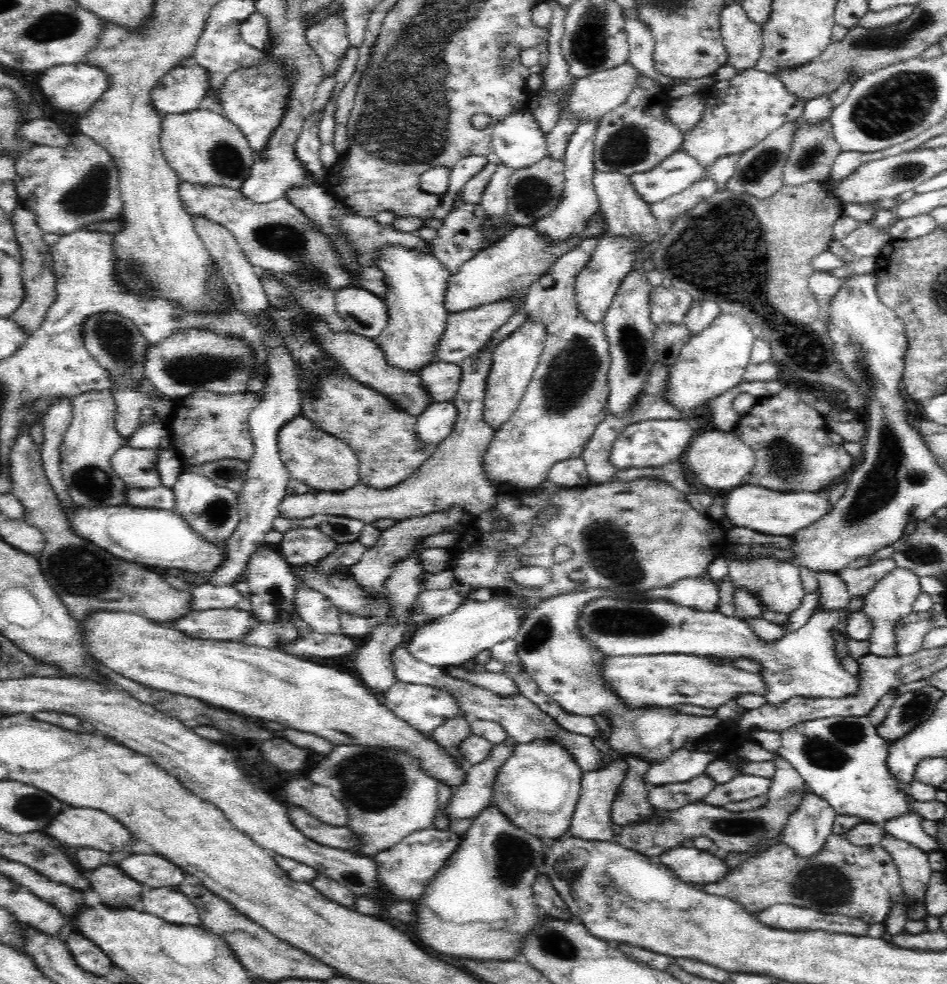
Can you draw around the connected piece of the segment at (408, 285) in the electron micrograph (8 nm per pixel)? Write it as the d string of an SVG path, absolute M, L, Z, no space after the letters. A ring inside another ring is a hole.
M402 248L391 249L378 267L387 275L389 290L385 299L390 311L390 323L373 343L392 369L420 375L438 361L442 350L451 313L446 296L452 275L436 257Z

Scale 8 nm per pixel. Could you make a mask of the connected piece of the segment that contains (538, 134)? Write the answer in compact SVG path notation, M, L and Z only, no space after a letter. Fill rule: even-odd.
M529 112L514 114L498 124L492 145L499 165L512 173L533 168L549 157L547 138Z

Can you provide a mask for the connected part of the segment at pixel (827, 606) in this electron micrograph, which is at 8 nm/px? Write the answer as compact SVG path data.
M818 574L819 599L815 610L826 614L840 614L850 604L849 594L839 575Z

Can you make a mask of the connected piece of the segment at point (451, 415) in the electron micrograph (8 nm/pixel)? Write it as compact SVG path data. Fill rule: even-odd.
M456 401L436 402L419 420L420 437L426 441L443 441L454 432L460 407Z

